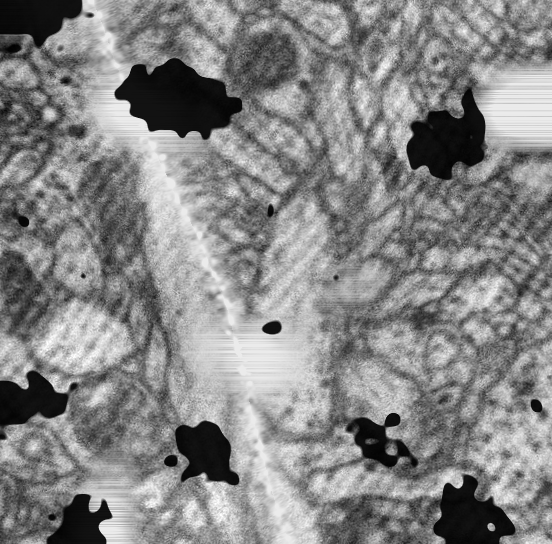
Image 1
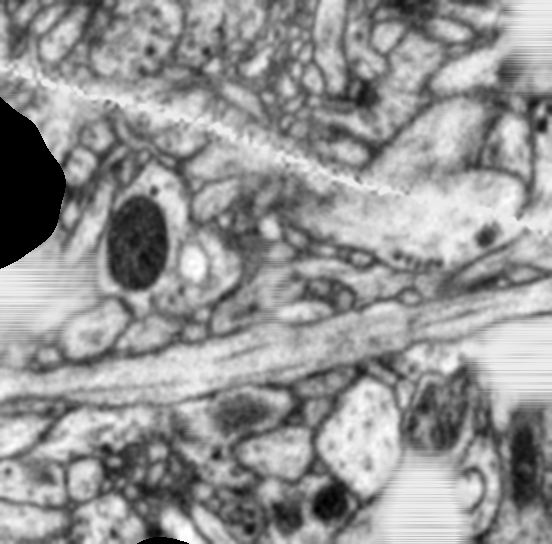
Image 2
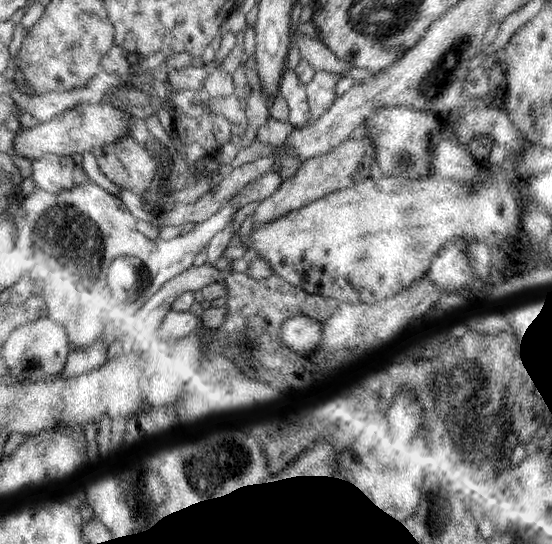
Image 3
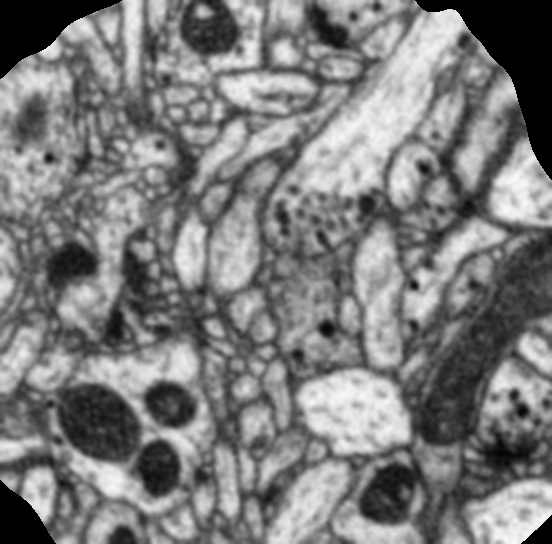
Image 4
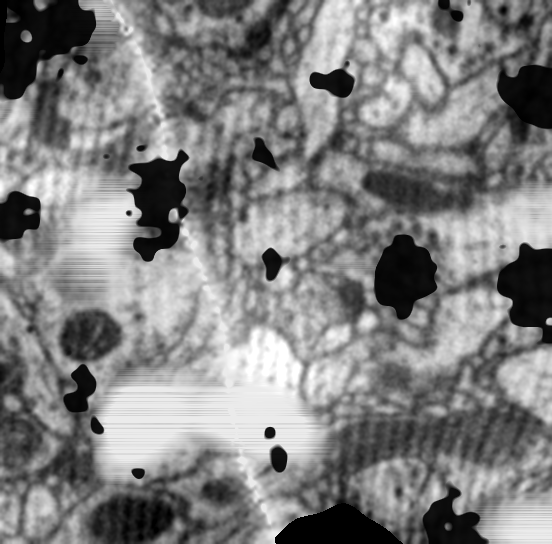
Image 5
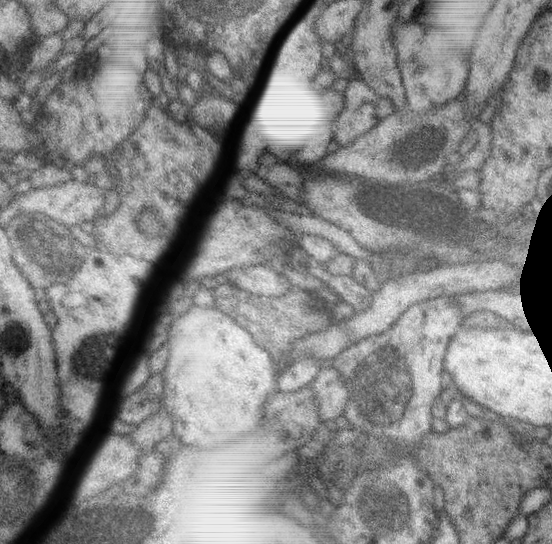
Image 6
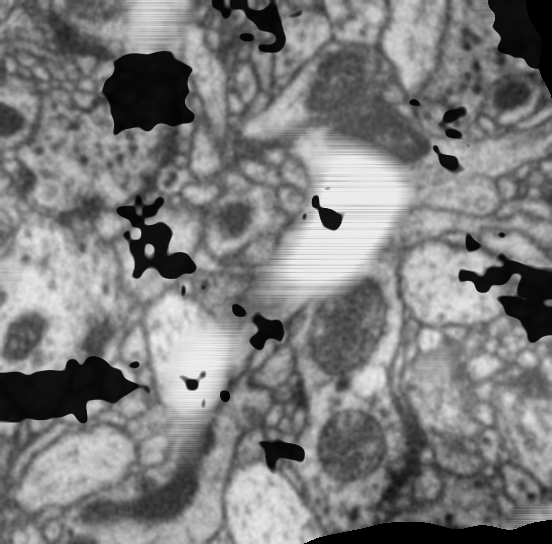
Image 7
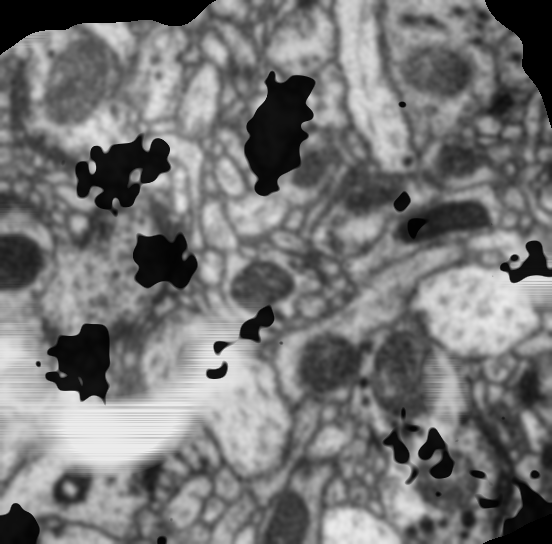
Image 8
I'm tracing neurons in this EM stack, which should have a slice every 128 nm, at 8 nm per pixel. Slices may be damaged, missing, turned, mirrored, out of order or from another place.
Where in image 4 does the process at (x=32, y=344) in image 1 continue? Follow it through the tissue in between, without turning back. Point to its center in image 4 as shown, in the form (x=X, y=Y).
(x=359, y=412)

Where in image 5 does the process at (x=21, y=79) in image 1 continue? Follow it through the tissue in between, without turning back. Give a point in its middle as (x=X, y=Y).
(x=40, y=509)

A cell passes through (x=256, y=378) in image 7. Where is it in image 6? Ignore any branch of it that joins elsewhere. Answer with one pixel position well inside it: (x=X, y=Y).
(x=331, y=391)

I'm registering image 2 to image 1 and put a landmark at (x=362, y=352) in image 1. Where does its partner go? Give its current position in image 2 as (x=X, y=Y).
(x=410, y=147)

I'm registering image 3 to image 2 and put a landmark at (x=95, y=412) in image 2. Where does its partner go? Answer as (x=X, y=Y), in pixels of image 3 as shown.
(x=56, y=436)

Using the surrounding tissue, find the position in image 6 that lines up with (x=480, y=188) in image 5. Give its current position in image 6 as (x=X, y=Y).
(x=463, y=206)

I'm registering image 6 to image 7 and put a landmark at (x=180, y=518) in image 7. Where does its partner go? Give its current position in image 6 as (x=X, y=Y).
(x=142, y=543)

